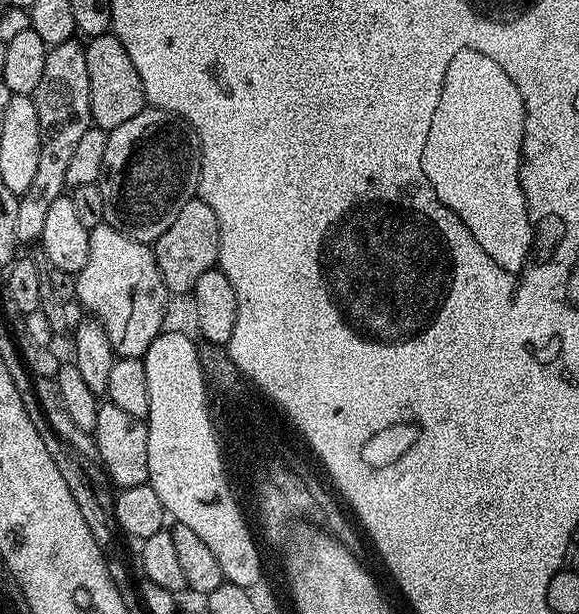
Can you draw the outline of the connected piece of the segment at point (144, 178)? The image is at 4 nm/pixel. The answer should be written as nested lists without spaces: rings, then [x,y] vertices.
[[[146,106],[135,118],[109,132],[99,185],[104,223],[115,230],[152,245],[175,222],[179,210],[198,195],[200,183],[199,145],[193,129],[180,116]]]

